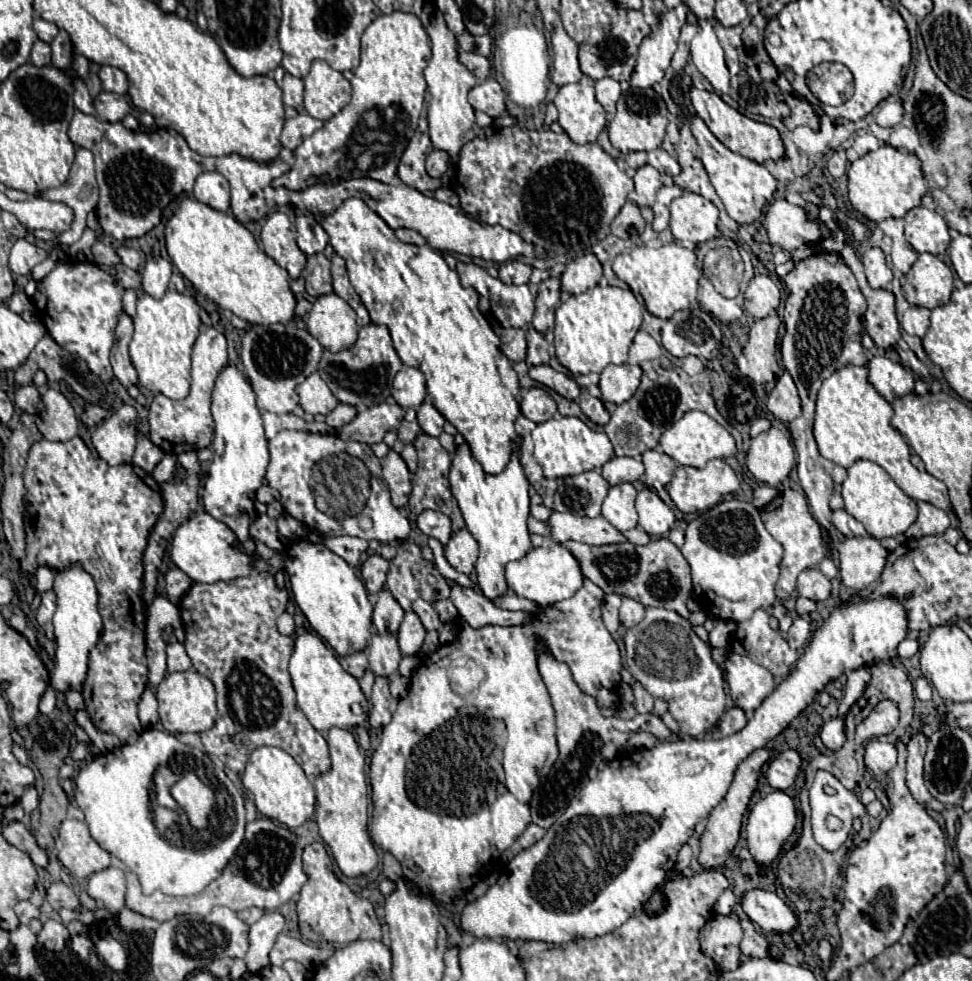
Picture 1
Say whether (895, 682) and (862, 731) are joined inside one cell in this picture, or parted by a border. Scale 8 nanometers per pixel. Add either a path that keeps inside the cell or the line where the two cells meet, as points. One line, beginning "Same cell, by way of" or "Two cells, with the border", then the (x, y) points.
Two cells, with the border (886, 737), (890, 733), (893, 733), (893, 730), (898, 726), (900, 716), (897, 705), (889, 700)

